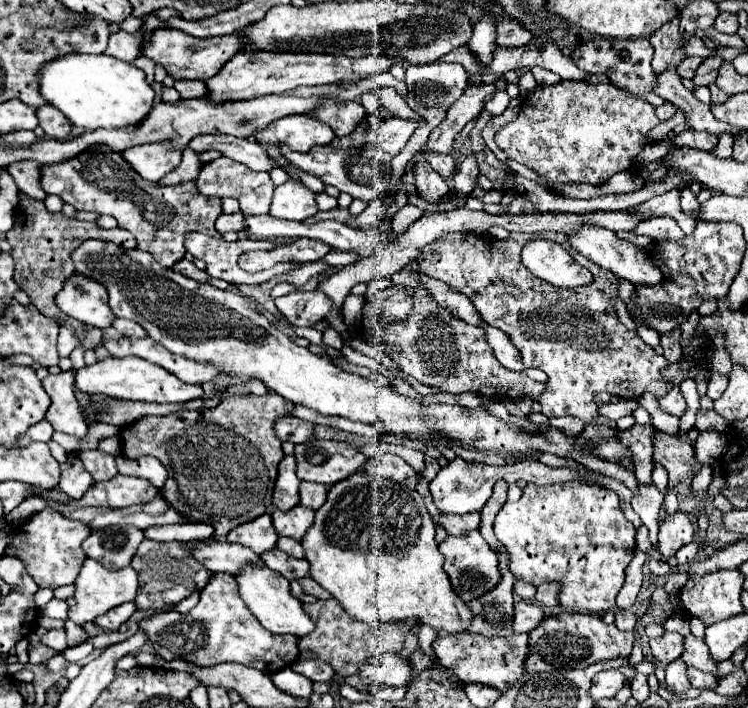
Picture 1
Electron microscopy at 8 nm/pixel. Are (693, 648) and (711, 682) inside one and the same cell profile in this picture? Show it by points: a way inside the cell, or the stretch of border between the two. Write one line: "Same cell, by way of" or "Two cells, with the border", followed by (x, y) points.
Two cells, with the border (687, 666), (695, 667), (696, 669), (699, 669), (701, 672), (711, 673), (716, 676)

